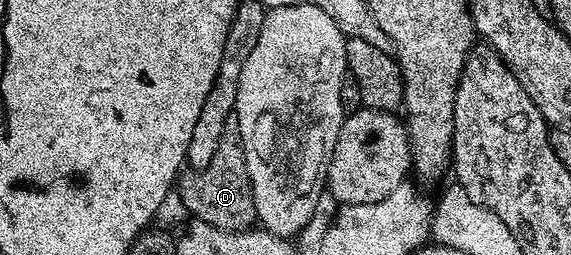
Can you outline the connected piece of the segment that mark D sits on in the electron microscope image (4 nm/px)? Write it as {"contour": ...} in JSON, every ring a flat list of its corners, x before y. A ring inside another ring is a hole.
{"contour":[[238,123,227,125,225,134,213,154,213,162,198,170,187,170,177,181,179,197,188,213,210,226,225,232,246,232,256,223,255,195,249,182,249,170,245,166,245,146,241,142]]}

